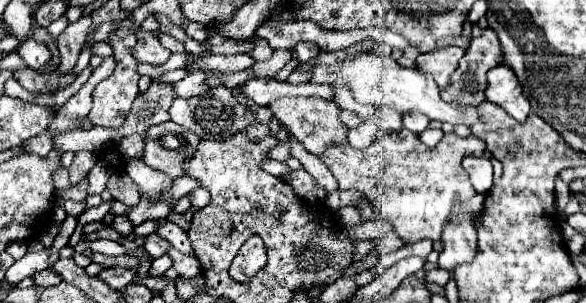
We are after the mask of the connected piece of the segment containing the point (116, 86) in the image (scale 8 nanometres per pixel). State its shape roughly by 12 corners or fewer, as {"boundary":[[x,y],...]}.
{"boundary":[[134,33],[108,41],[116,69],[94,89],[92,127],[118,129],[138,95]]}

